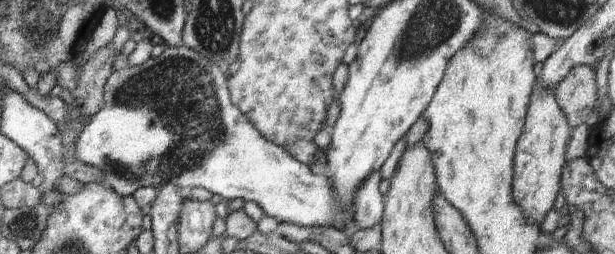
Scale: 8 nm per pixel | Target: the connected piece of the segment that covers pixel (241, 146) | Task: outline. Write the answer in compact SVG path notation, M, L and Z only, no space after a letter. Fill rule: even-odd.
M167 46L163 54L158 57L151 57L143 64L133 67L127 66L120 71L113 71L104 86L103 108L88 120L78 136L76 155L81 162L88 164L90 167L98 168L101 171L103 183L124 197L131 196L142 186L159 187L161 185L174 184L185 191L195 188L195 186L202 186L205 190L209 190L213 194L219 194L219 196L228 201L235 199L253 201L262 208L264 215L273 216L279 222L306 227L319 226L319 228L325 229L334 226L336 229L348 233L356 230L353 204L341 205L340 201L336 198L336 193L332 192L333 186L330 184L330 180L325 175L317 176L315 173L312 173L307 165L295 160L283 147L267 140L233 104L225 71L221 70L215 63L207 60L203 55L185 46Z

